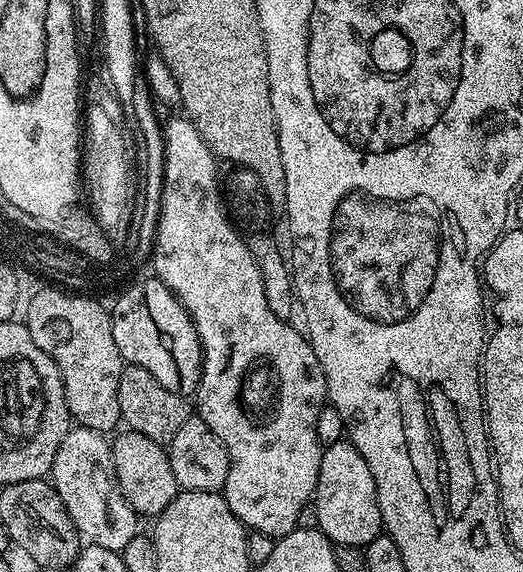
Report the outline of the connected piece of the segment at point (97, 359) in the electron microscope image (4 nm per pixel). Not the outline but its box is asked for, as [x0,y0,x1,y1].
[23,294,123,431]

